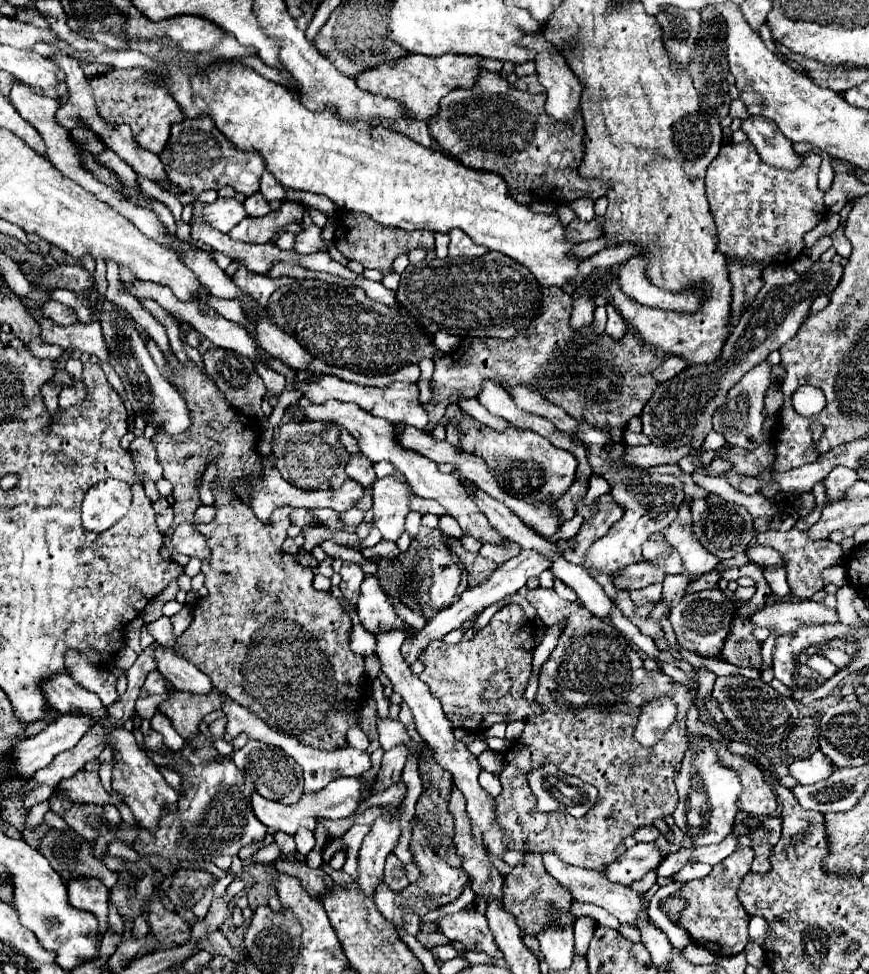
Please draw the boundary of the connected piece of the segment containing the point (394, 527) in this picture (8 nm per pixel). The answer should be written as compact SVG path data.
M395 477L377 479L373 483L373 511L375 525L383 539L395 543L405 531L405 517L409 513L409 487Z

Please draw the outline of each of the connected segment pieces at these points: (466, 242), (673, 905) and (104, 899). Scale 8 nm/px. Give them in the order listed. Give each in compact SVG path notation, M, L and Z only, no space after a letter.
M453 229L449 233L451 237L451 245L449 245L449 255L451 257L459 257L459 255L465 255L465 257L481 257L487 253L487 249L483 245L477 245L469 239L469 235L465 235L461 229Z
M671 895L669 899L663 899L663 913L669 917L669 921L673 923L673 925L677 925L677 917L681 915L681 901L677 901L677 895Z
M81 877L67 883L69 901L77 909L85 909L93 913L99 921L99 939L107 931L107 907L109 907L109 889L95 877Z

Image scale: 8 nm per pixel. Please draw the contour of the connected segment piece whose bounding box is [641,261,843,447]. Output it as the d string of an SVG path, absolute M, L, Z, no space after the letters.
M815 263L809 271L805 273L795 273L789 265L767 265L765 271L763 271L763 281L765 285L761 287L761 291L757 293L755 301L751 303L751 307L741 315L739 323L735 325L733 333L729 335L727 343L725 343L725 349L721 353L721 357L711 363L711 365L699 365L699 367L687 367L685 371L681 371L677 377L669 379L669 381L663 381L659 383L659 387L655 389L653 397L647 401L647 405L643 407L643 413L641 413L641 421L643 421L643 433L659 443L659 445L671 445L671 447L681 447L681 445L693 445L693 441L701 441L701 447L703 447L703 441L705 441L705 435L713 429L711 425L711 417L715 413L715 409L725 401L725 395L727 391L741 381L741 377L753 369L757 363L765 361L765 357L779 349L783 343L787 343L797 331L799 327L803 325L803 321L807 319L809 315L809 309L811 309L811 303L813 299L817 299L819 295L827 293L827 291L833 291L839 283L843 275L843 265L835 265L835 263Z

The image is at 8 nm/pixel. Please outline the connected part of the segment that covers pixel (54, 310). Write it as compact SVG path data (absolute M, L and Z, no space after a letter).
M49 301L43 307L43 315L49 317L49 319L53 319L57 325L77 323L77 313L73 311L73 307L69 307L65 303L59 303L59 301Z

